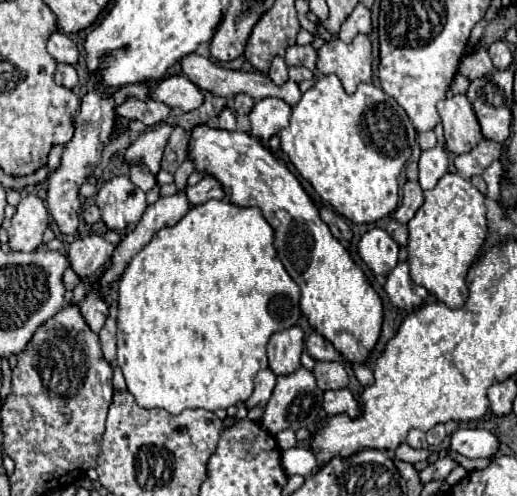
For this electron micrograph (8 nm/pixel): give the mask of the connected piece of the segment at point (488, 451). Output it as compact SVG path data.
M459 428L451 434L451 450L467 458L491 458L499 448L495 434L487 430Z

